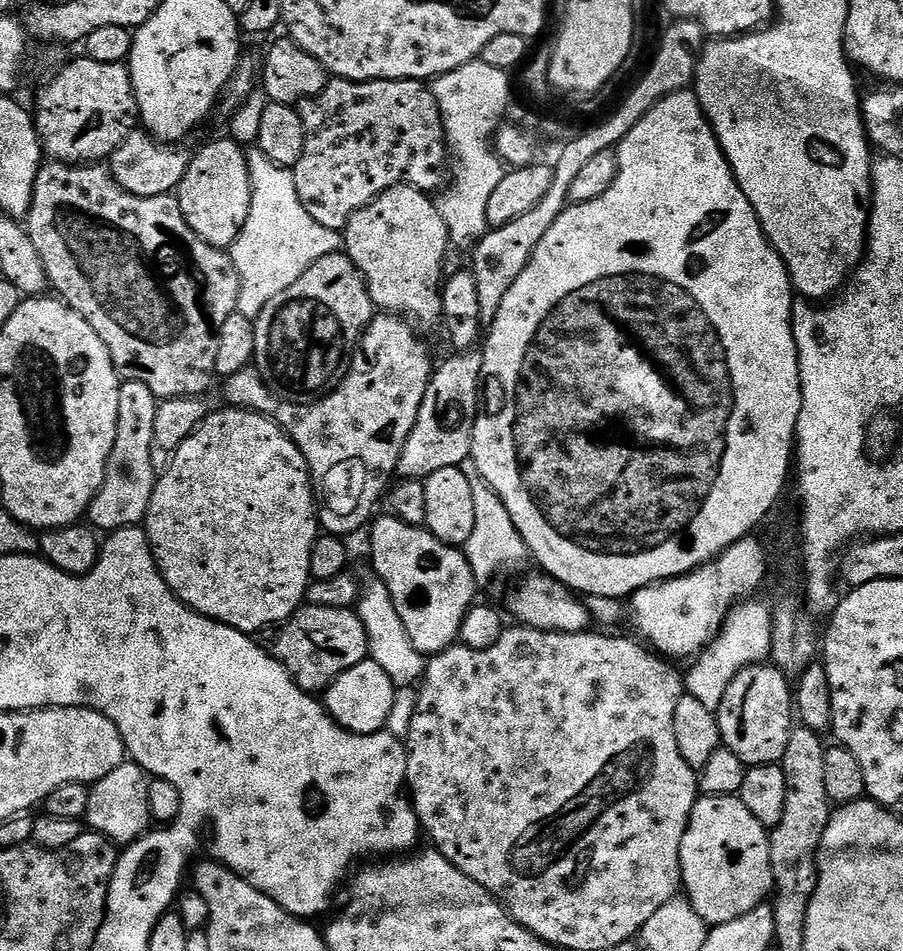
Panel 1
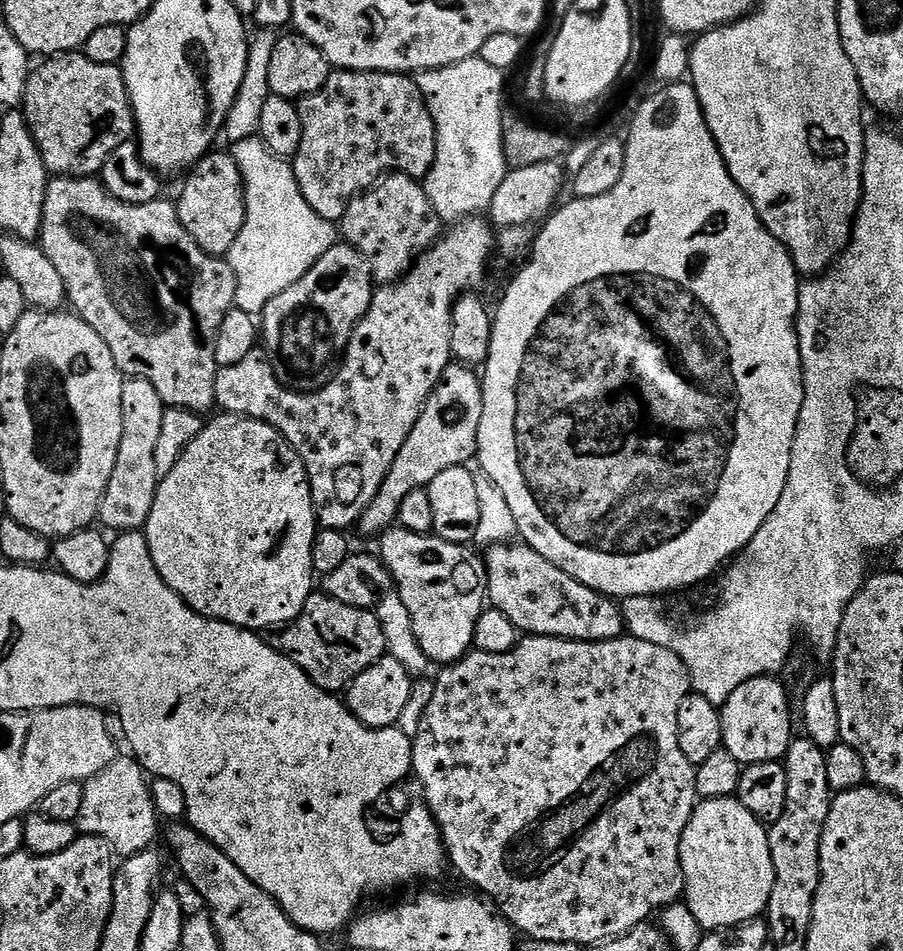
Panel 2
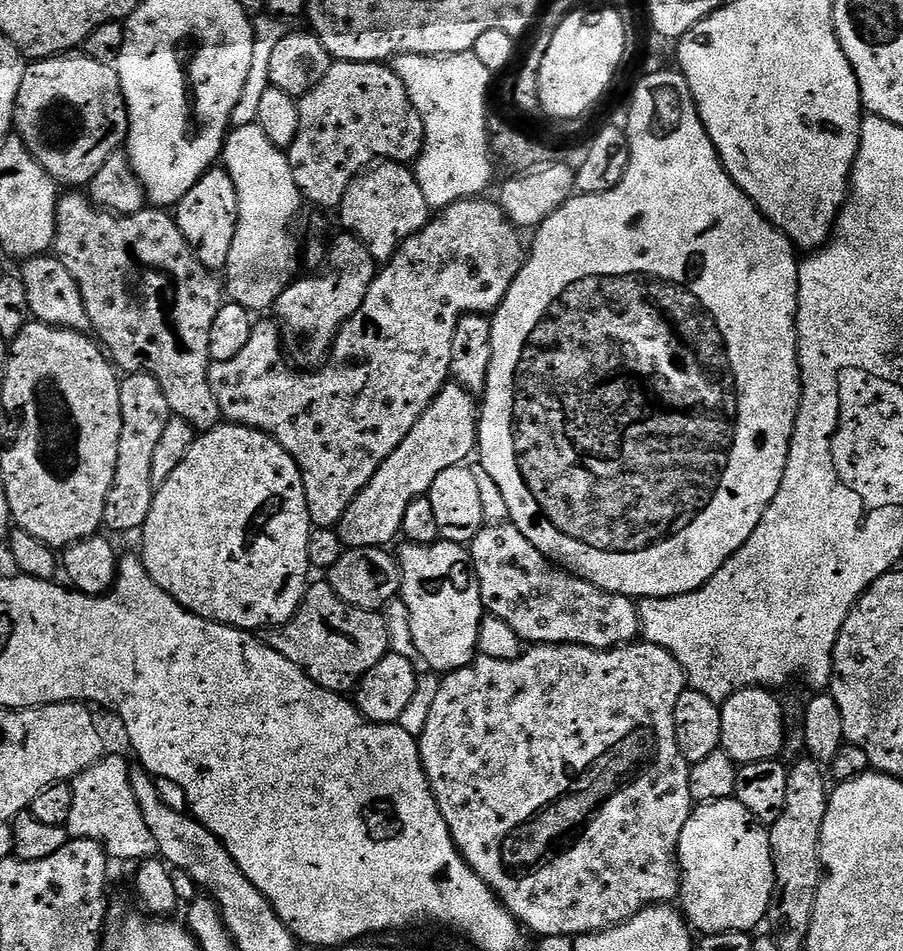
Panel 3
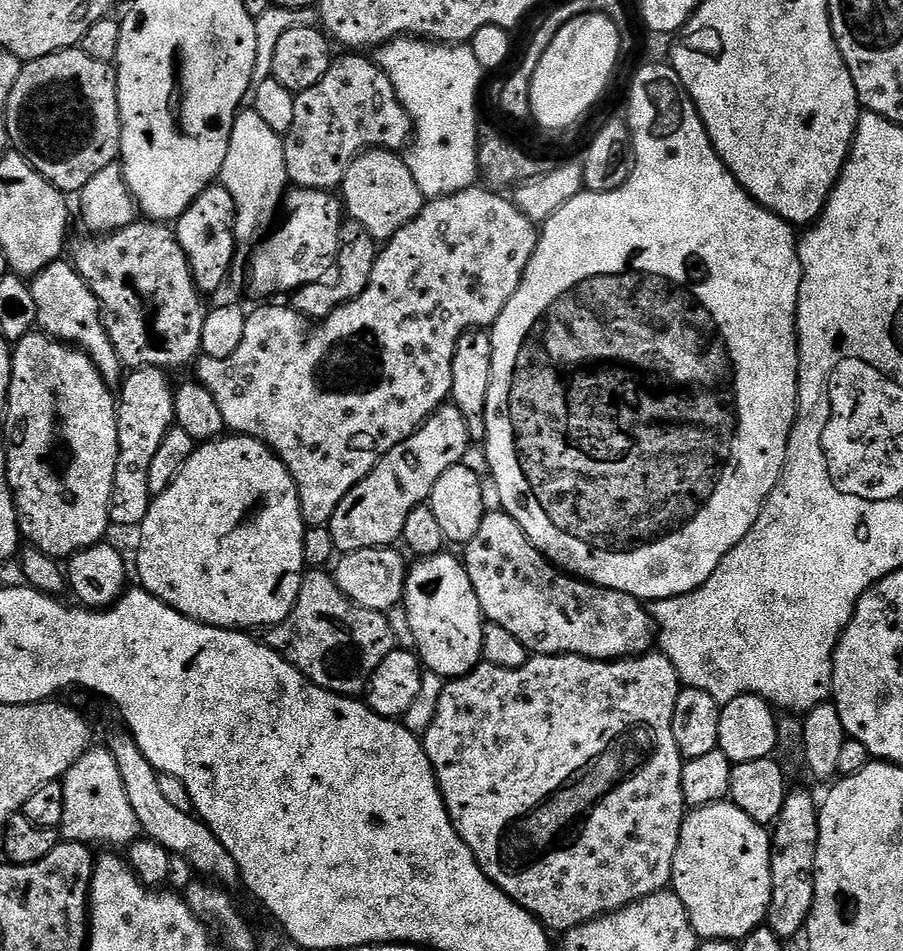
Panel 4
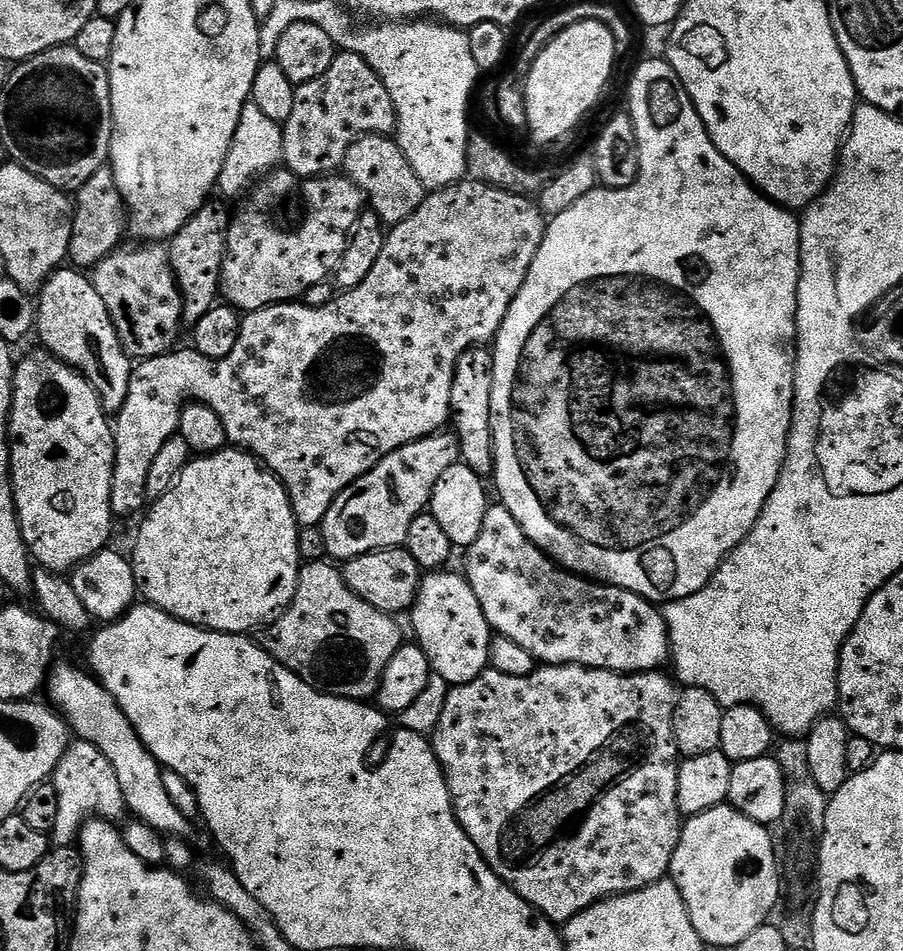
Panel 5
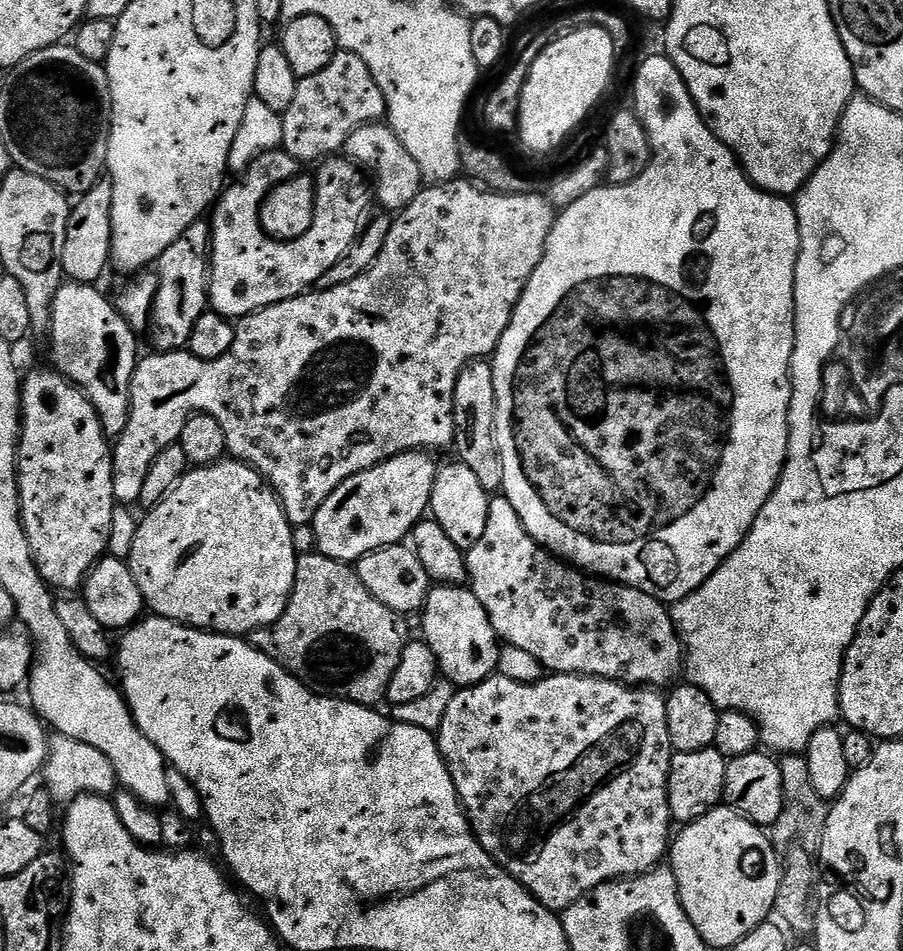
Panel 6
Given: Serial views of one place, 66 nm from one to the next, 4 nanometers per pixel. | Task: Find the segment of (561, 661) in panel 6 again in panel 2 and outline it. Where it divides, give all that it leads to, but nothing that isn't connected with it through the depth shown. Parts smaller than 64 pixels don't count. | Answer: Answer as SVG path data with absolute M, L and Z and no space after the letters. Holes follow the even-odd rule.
M493 542L487 545L483 553L484 569L488 572L487 603L493 608L502 610L510 622L521 633L533 636L561 636L564 640L617 640L625 635L624 618L620 613L620 604L613 597L603 596L590 586L582 586L566 570L558 570L554 562L542 558L538 550L534 550L523 542Z

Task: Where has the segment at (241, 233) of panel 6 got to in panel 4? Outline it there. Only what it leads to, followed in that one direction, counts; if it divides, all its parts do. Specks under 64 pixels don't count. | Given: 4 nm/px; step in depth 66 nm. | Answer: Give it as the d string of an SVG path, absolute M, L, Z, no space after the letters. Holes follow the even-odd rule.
M289 187L282 205L283 211L288 211L284 225L272 237L265 239L252 256L252 269L248 276L258 295L295 294L306 286L321 283L327 277L324 275L337 267L342 233L346 228L346 207L343 199L332 198L329 193L313 188Z

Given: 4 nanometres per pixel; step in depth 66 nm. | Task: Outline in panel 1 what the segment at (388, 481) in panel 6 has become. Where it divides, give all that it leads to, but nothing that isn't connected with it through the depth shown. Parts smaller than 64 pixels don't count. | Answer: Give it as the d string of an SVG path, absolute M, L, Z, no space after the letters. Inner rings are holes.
M460 350L452 355L456 356L435 365L426 398L422 398L422 406L418 410L418 422L414 422L414 430L410 430L410 438L402 450L398 472L403 479L425 481L430 474L438 474L438 470L461 467L471 457L474 426L482 407L484 354L480 350Z

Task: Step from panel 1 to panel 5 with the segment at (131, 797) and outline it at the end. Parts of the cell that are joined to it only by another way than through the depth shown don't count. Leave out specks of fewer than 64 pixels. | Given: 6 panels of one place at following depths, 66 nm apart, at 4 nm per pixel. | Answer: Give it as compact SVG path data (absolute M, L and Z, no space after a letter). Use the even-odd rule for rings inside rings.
M73 741L59 760L50 782L58 794L58 818L55 819L50 833L51 843L57 848L73 847L81 829L93 818L116 822L120 815L125 815L118 774L110 760L92 743Z

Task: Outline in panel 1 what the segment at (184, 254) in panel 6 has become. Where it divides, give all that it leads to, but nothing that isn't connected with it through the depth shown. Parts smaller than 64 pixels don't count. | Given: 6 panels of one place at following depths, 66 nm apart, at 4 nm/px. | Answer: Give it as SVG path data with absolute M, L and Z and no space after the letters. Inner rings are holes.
M231 138L210 141L200 153L197 151L193 155L190 166L174 195L182 206L182 214L190 226L190 230L194 230L194 234L198 234L198 238L210 242L210 246L215 248L231 249L242 230L242 226L246 226L246 218L250 214L252 183L250 182L247 151Z

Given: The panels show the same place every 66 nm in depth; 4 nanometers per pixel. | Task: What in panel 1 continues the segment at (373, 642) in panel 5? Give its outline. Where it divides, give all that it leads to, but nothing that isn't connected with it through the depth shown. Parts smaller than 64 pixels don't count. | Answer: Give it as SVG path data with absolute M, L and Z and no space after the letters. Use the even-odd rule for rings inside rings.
M305 603L289 620L279 625L277 632L280 633L276 636L276 645L270 648L272 655L288 667L297 681L309 685L327 686L346 674L350 666L358 666L358 662L370 656L368 631L359 611L352 608Z

